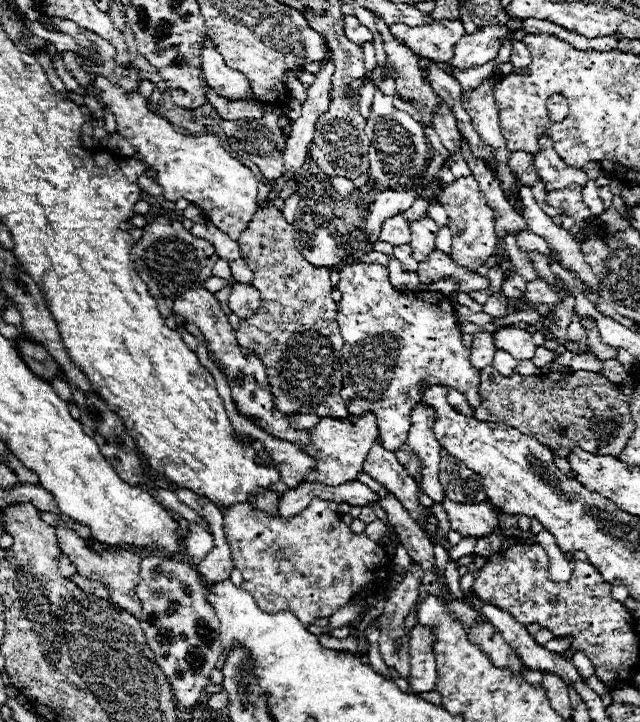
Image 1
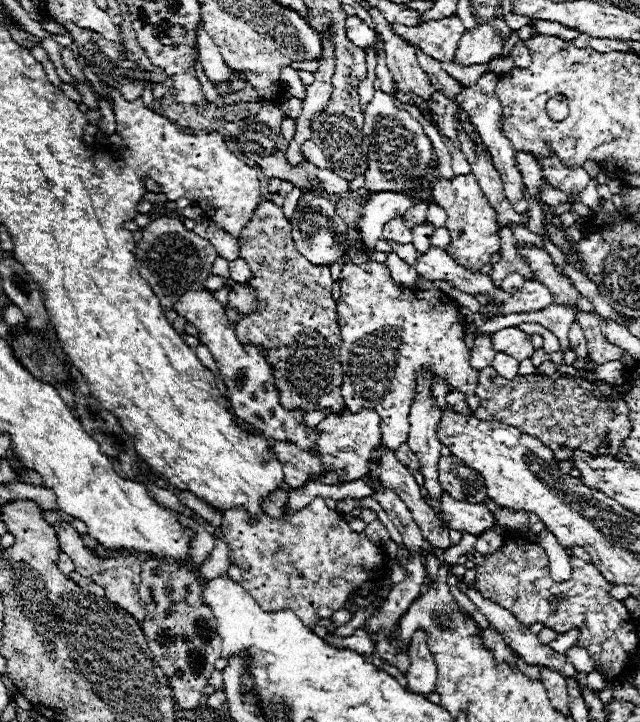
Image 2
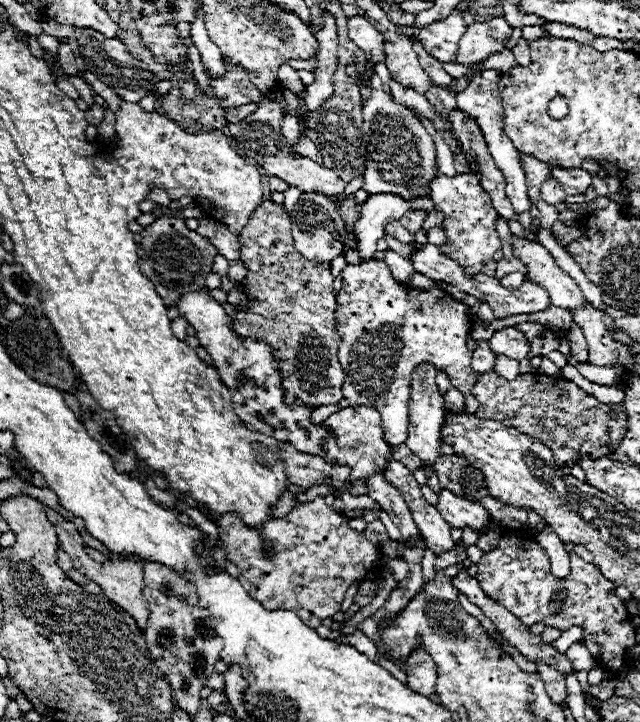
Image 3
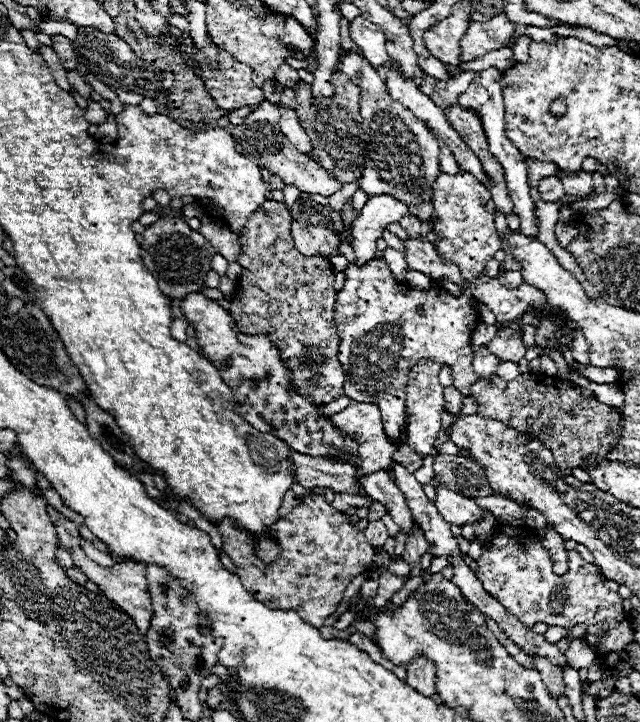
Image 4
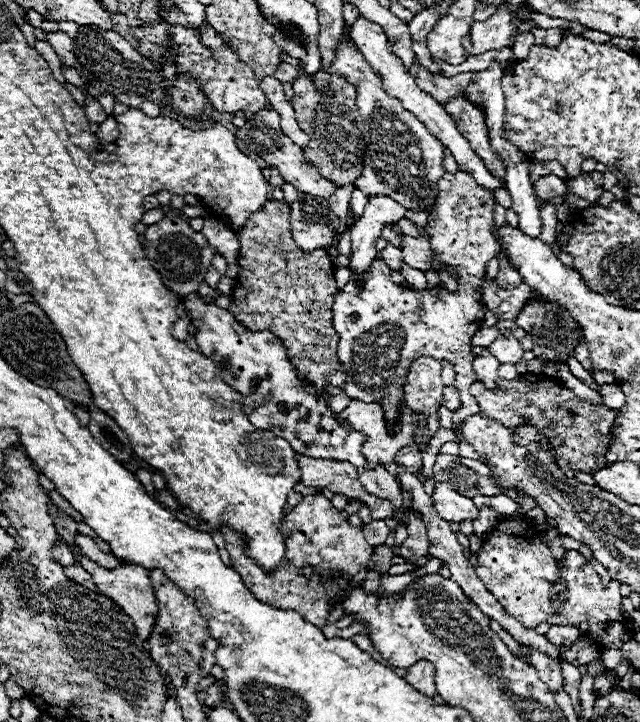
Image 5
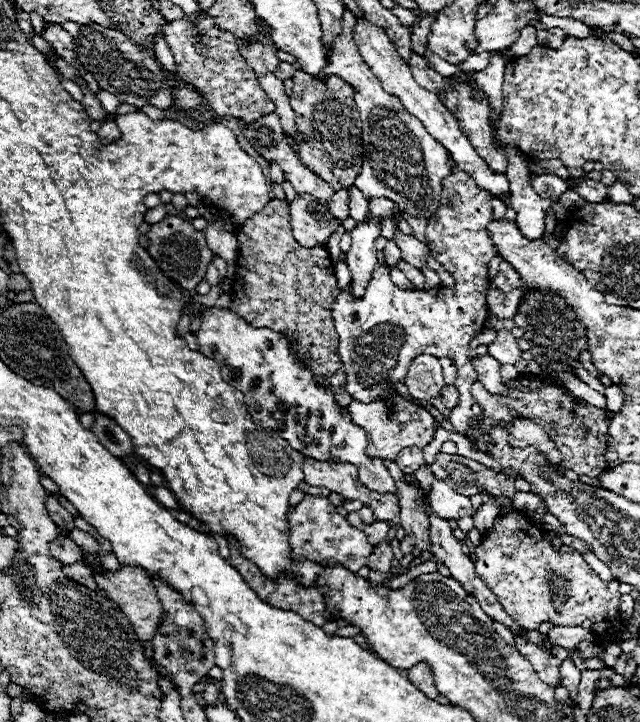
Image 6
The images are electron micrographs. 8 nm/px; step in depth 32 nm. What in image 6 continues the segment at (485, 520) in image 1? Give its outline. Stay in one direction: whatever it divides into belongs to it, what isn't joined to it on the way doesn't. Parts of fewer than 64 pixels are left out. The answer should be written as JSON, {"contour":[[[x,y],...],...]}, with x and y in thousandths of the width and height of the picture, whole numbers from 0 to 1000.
{"contour":[[[678,665],[675,679],[669,684],[675,706],[694,720],[719,720],[722,715],[741,715],[744,706],[734,690],[709,681],[697,668]]]}

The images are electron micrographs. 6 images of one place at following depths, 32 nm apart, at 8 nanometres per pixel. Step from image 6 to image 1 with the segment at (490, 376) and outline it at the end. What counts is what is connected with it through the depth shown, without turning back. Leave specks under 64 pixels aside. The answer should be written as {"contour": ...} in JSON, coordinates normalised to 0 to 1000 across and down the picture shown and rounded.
{"contour":[[[747,460],[741,463],[741,471],[738,471],[738,504],[750,512],[753,507],[766,507],[769,504],[769,496],[772,496],[772,471],[769,471],[769,463],[763,460]]]}

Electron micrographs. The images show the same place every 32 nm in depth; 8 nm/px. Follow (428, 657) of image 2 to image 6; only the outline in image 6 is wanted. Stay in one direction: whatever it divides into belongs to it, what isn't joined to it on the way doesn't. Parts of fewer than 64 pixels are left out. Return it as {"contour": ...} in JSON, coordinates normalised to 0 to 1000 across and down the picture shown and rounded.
{"contour":[[[656,917],[650,922],[644,922],[638,928],[638,939],[641,945],[647,945],[647,950],[653,950],[666,964],[684,964],[684,956],[678,950],[678,939],[675,939],[675,925],[666,917]]]}

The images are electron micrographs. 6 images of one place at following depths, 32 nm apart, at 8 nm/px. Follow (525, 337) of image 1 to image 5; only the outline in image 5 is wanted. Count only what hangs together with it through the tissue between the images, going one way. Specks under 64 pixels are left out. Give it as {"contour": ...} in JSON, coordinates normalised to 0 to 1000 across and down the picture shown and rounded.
{"contour":[[[781,457],[775,471],[763,479],[766,490],[775,493],[784,504],[788,501],[813,501],[816,499],[816,490],[819,490],[819,482],[813,479],[813,471],[800,465],[800,457]]]}

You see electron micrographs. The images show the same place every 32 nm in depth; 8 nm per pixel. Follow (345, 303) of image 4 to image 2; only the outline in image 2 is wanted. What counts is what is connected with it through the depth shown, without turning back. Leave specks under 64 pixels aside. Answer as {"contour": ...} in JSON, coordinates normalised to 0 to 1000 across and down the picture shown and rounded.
{"contour":[[[572,363],[572,366],[538,366],[531,382],[531,416],[528,416],[528,452],[534,463],[531,504],[538,512],[534,551],[541,565],[563,568],[581,565],[594,576],[597,615],[606,623],[622,623],[638,607],[638,573],[650,546],[650,518],[666,510],[678,524],[697,526],[716,543],[728,548],[734,568],[750,562],[744,548],[747,512],[734,507],[734,485],[725,476],[725,449],[713,418],[688,402],[638,402],[613,393],[603,366]]]}

